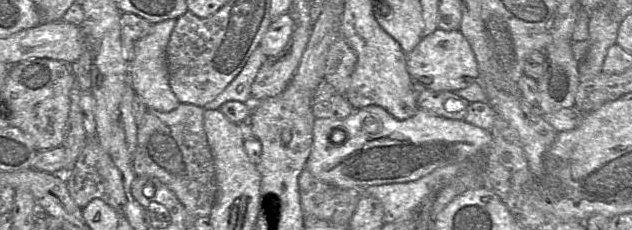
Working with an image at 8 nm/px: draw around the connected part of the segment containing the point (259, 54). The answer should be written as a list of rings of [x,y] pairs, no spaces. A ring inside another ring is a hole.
[[[257,47],[238,75],[227,85],[227,87],[214,100],[209,102],[205,109],[219,109],[222,104],[228,101],[249,102],[252,101],[252,84],[266,61],[268,56],[263,49]]]

